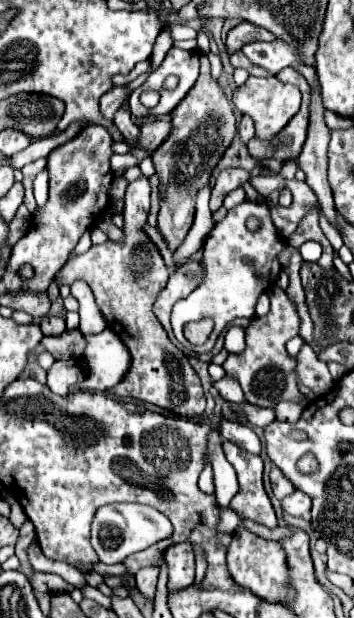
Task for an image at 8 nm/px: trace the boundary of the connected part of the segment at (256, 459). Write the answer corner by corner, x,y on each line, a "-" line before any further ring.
224,440
222,444
228,462
238,474
238,494
230,500
230,508
242,518
262,524
266,528
276,528
278,520
270,498
262,486
262,458
250,452
244,452
236,444

